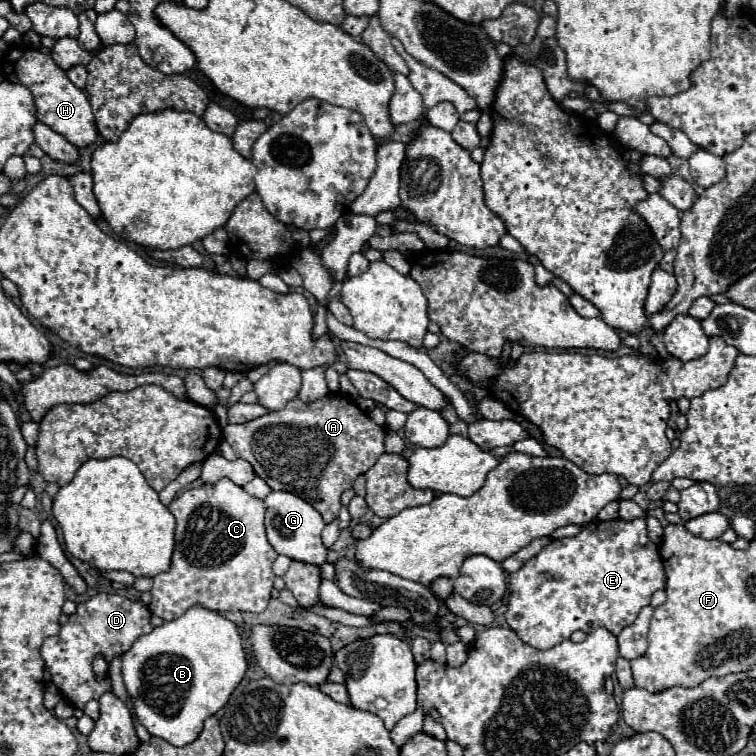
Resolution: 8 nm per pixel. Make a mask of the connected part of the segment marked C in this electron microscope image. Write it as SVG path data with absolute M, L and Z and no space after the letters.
M223 478L211 486L203 484L199 488L185 490L181 496L177 496L171 502L169 512L177 520L175 552L171 560L171 570L157 574L153 578L153 588L151 588L153 598L149 610L163 620L175 620L195 604L207 606L209 610L217 612L229 612L229 610L263 612L271 598L273 580L275 580L271 566L277 558L277 552L273 550L273 546L265 536L265 526L263 526L265 502L247 494L241 486L233 484L231 480Z

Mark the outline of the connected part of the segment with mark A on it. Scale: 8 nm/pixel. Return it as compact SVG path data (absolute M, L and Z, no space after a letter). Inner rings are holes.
M337 394L307 404L293 398L279 412L225 428L229 428L229 436L235 436L237 456L247 460L259 478L273 490L299 494L327 524L339 514L341 492L351 488L355 478L365 474L385 452L385 428L377 426L355 402Z

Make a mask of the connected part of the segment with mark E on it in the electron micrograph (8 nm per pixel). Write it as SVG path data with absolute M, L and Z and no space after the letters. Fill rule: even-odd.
M643 518L635 520L597 520L581 528L577 536L553 540L537 556L525 562L517 572L509 576L509 606L507 606L507 624L511 630L529 646L537 650L549 650L559 642L567 640L575 630L591 632L597 628L607 628L617 636L625 626L637 620L637 614L643 606L649 606L651 596L657 590L665 588L665 570L659 558L657 544L647 538L647 526Z

